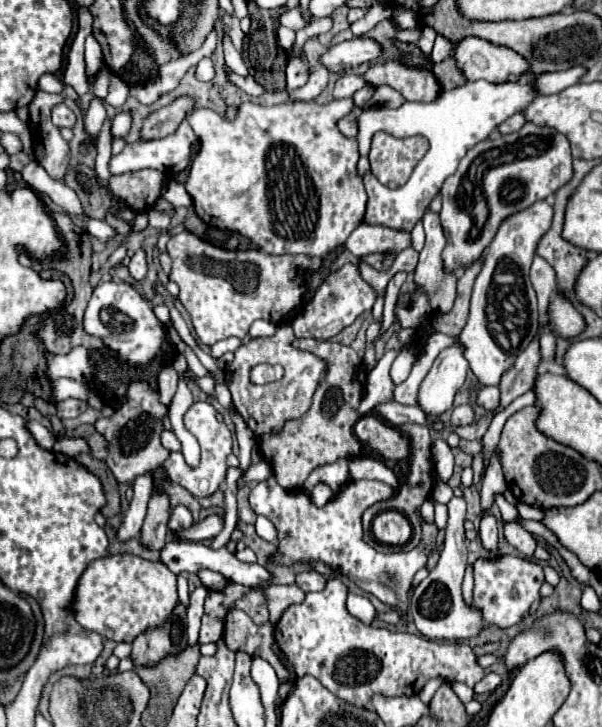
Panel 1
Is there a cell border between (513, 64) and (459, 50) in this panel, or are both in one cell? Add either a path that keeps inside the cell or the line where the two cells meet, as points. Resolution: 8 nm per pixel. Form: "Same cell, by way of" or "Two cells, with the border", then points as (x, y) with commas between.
Same cell, by way of (506, 62)

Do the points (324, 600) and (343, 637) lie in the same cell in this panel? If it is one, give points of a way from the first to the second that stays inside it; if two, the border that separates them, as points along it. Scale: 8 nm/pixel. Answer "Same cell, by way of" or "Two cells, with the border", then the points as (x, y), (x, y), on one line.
Same cell, by way of (322, 623)

